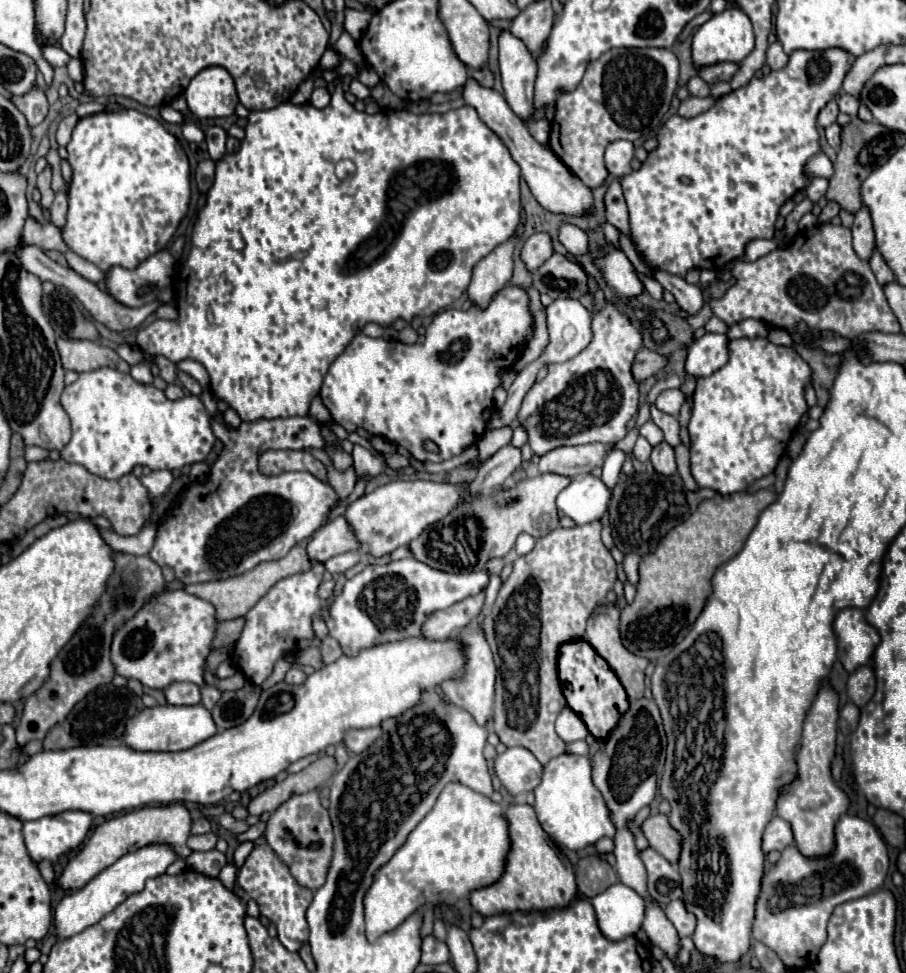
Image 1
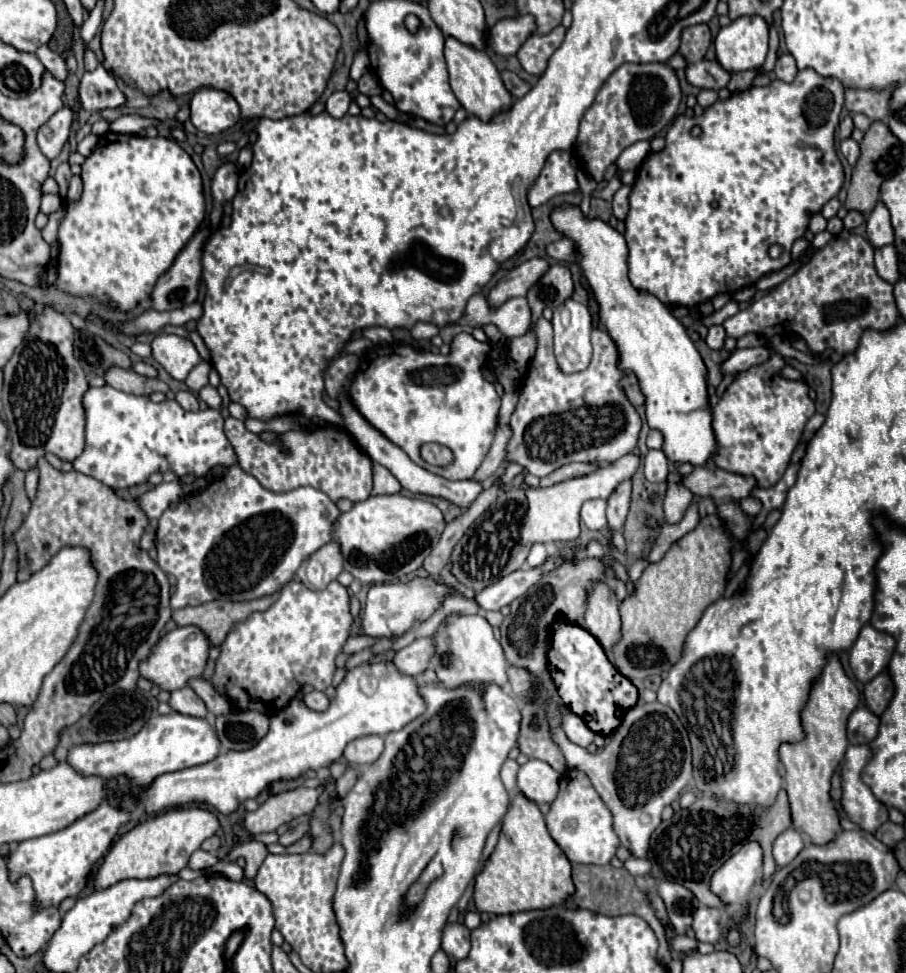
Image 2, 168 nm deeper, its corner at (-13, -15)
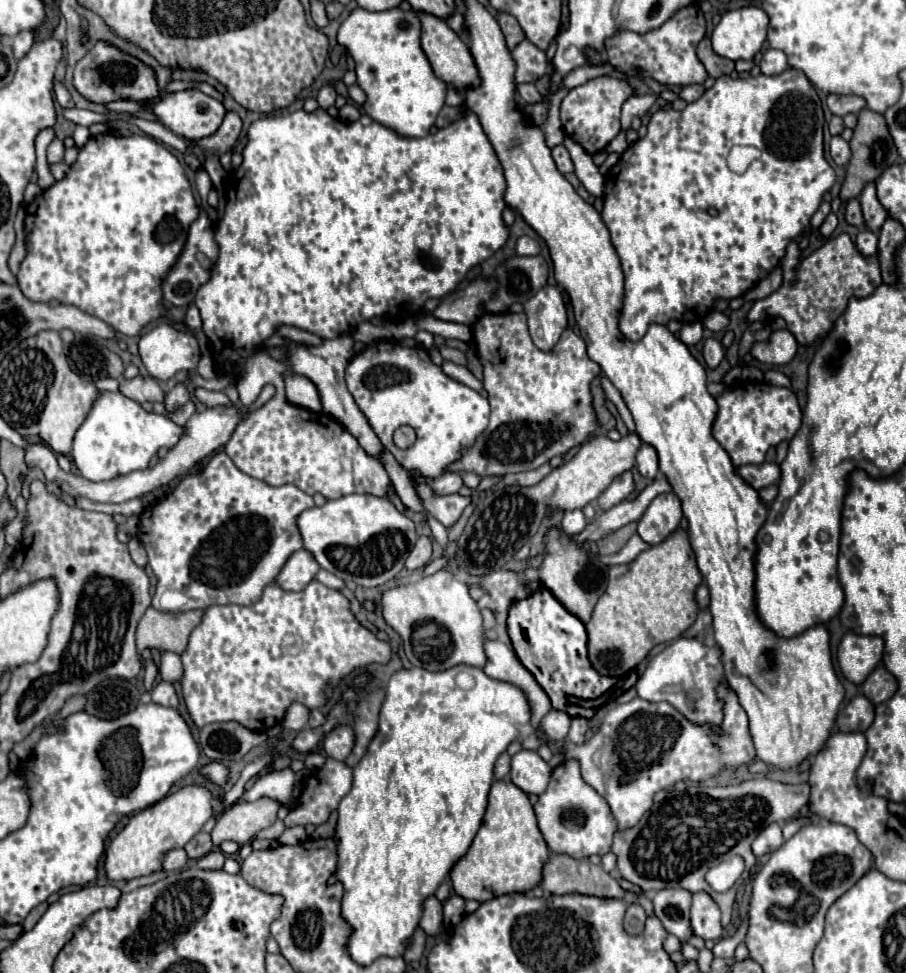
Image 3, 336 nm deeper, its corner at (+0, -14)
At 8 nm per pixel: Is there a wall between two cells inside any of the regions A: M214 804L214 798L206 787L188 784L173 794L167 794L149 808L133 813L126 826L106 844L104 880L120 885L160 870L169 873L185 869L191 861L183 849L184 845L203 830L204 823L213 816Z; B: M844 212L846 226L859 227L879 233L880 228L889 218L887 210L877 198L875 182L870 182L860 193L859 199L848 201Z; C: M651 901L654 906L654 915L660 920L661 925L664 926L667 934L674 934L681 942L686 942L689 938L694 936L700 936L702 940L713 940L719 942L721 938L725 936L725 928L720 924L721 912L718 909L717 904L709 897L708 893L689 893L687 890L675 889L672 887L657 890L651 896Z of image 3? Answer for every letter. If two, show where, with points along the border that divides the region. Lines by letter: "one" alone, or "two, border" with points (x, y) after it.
A: two, border (182, 849), (180, 847), (173, 848), (165, 855), (162, 863), (163, 869)
B: two, border (859, 199), (858, 203), (864, 227)
C: two, border (692, 895), (688, 920), (693, 934)

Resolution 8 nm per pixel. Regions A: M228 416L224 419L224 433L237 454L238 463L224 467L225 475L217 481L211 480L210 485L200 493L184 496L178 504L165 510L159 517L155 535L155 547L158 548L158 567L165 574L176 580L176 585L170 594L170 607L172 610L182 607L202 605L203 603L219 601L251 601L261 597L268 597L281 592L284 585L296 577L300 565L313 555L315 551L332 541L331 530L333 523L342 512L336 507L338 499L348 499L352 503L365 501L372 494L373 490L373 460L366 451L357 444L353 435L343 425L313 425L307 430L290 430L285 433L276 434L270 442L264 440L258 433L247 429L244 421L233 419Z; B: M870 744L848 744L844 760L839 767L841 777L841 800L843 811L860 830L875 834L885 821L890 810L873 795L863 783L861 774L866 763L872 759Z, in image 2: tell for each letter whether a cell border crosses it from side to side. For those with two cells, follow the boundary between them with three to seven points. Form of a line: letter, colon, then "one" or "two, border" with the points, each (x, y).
A: two, border (238, 463), (274, 492), (285, 492), (297, 486), (310, 485), (322, 490), (334, 502)
B: one

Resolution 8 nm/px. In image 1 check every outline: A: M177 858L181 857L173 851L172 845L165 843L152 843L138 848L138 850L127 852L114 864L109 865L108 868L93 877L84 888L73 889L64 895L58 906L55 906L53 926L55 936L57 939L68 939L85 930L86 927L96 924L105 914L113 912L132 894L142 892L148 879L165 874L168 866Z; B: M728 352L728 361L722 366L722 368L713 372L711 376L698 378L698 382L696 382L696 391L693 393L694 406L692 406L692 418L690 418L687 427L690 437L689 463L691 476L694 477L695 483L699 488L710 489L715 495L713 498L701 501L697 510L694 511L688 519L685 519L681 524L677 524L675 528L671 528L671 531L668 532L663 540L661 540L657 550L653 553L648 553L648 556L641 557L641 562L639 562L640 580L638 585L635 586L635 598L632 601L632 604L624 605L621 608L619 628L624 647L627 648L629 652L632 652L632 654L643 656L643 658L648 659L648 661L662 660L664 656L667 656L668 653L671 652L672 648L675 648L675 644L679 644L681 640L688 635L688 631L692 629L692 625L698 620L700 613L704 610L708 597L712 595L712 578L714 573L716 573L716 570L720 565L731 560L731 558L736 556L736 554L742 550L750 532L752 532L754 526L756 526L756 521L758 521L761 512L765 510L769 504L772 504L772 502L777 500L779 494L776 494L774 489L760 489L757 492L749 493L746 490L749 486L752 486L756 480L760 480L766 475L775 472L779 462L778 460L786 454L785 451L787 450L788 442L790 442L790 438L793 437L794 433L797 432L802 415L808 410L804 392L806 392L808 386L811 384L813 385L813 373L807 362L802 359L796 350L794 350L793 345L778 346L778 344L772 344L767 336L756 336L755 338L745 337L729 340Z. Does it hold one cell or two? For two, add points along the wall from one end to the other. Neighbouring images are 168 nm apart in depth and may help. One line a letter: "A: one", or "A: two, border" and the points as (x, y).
A: one
B: two, border (745, 491), (735, 491), (726, 494), (715, 493)

